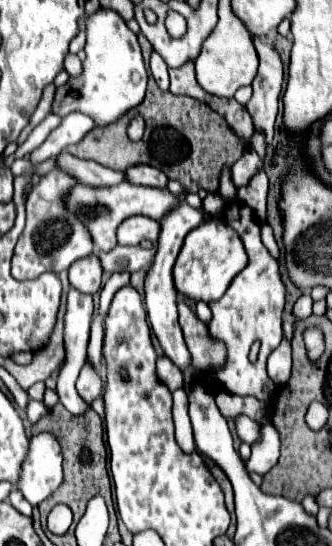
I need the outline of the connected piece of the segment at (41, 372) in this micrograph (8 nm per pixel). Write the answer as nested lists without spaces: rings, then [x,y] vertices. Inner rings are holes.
[[[58,322],[46,350],[34,354],[32,366],[20,366],[20,386],[28,390],[34,382],[46,382],[52,376],[52,372],[56,372],[64,364],[64,358],[64,330]]]

